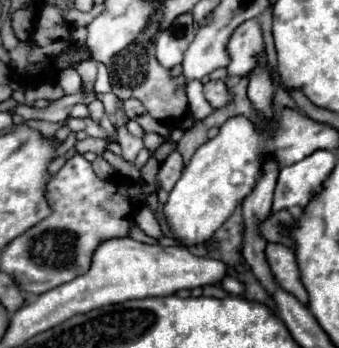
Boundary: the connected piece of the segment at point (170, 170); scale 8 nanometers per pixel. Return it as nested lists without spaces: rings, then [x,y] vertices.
[[[172,152],[160,166],[160,174],[158,174],[158,180],[160,184],[170,192],[174,182],[180,178],[182,174],[182,156],[178,152]]]

